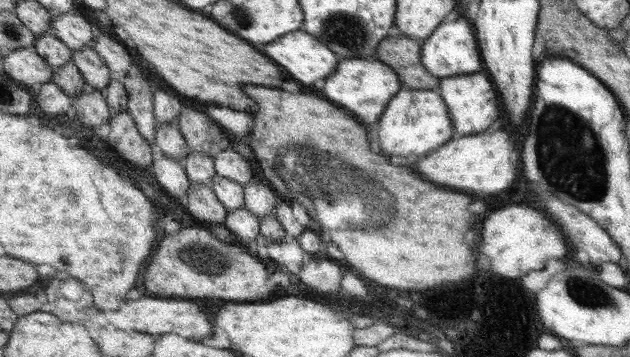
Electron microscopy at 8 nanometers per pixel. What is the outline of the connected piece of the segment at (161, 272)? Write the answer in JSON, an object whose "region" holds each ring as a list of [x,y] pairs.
{"region":[[[200,226],[182,228],[180,233],[160,239],[156,255],[146,263],[142,279],[150,293],[166,299],[212,297],[224,301],[262,301],[272,295],[272,287],[268,287],[268,271],[256,257],[238,246],[218,241],[207,227]]]}

